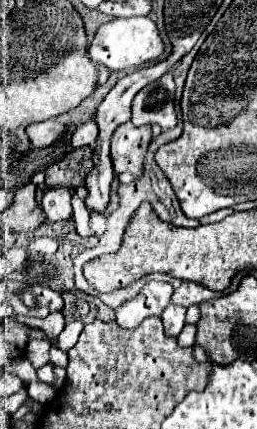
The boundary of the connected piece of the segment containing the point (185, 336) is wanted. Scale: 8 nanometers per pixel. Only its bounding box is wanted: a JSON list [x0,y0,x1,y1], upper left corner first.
[176,325,196,347]

